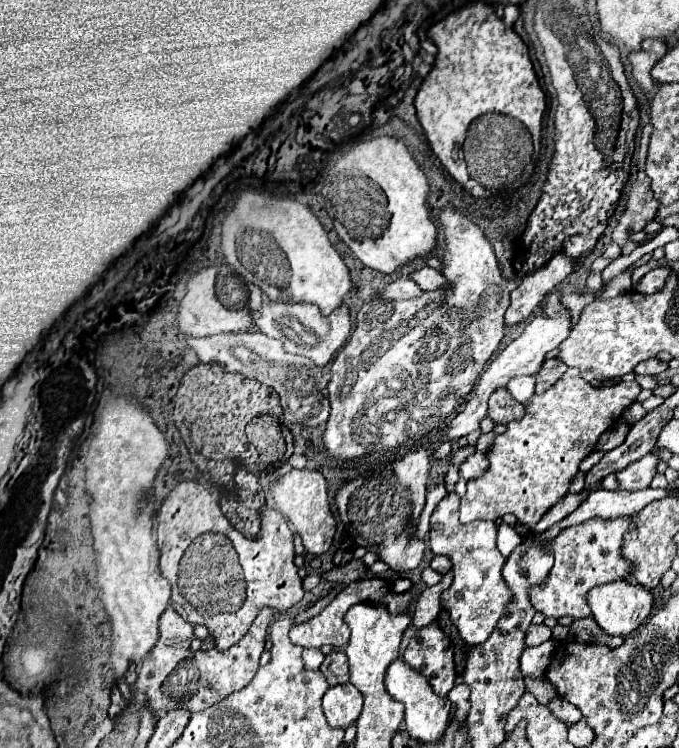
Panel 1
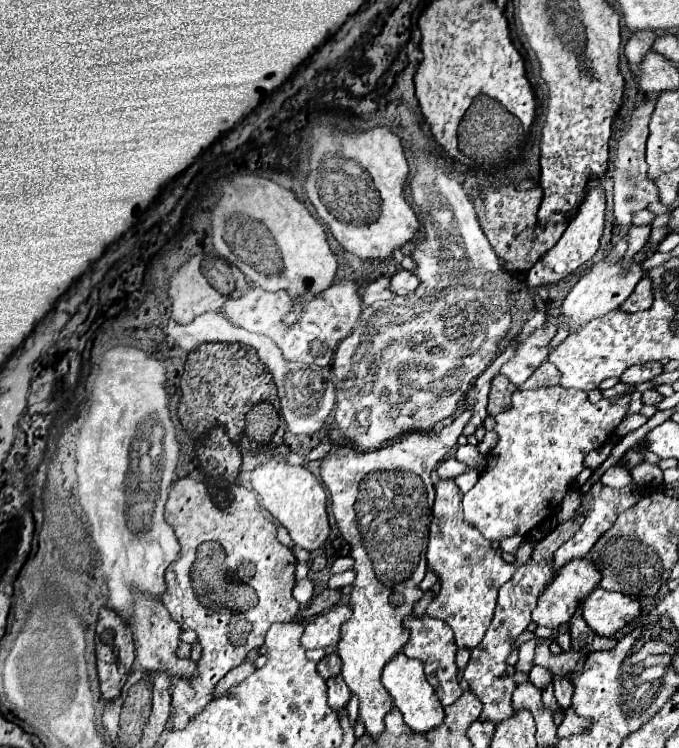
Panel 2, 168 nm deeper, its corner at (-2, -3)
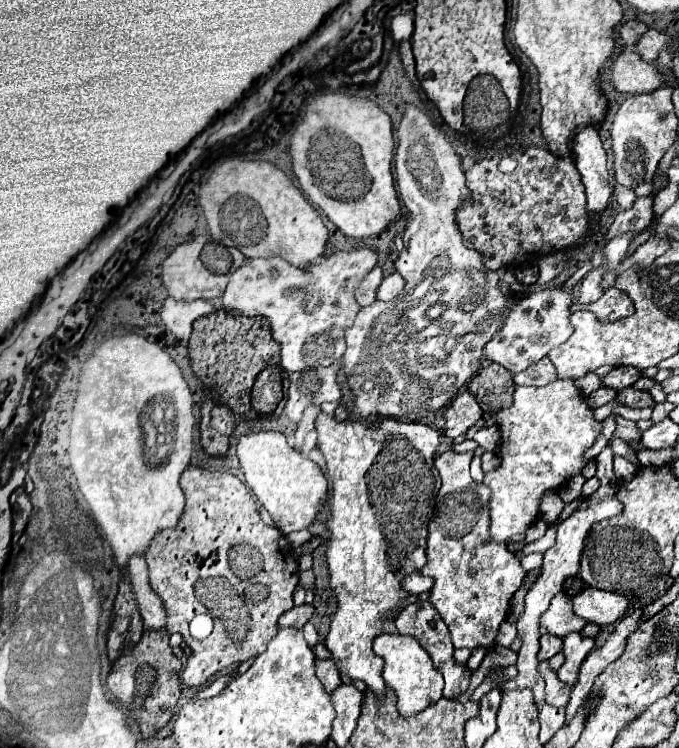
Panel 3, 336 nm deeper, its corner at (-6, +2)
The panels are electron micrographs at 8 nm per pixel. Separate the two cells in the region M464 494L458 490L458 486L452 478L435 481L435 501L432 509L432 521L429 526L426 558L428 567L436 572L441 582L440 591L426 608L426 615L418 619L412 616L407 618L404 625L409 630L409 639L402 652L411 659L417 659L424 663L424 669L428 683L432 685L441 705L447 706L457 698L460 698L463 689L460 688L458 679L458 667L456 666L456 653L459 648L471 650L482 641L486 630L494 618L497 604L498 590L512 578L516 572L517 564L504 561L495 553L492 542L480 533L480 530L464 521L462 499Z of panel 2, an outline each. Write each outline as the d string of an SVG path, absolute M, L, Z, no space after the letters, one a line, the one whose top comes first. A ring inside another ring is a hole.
M452 478L435 481L435 501L432 509L432 521L429 526L426 558L428 567L436 572L441 582L440 591L428 604L426 613L429 617L442 620L451 627L453 639L458 648L471 650L482 641L486 630L494 618L497 604L498 590L512 578L516 572L517 564L504 561L500 555L495 553L492 542L480 533L480 530L464 521L462 510L462 499L464 494L458 490L458 486Z
M427 614L421 619L414 616L407 618L404 625L409 630L409 639L404 645L402 652L407 657L424 663L428 683L436 691L436 696L440 700L441 705L447 706L454 703L457 698L460 698L463 689L460 688L458 667L456 666L456 653L459 648L453 639L451 627L444 621L429 617Z

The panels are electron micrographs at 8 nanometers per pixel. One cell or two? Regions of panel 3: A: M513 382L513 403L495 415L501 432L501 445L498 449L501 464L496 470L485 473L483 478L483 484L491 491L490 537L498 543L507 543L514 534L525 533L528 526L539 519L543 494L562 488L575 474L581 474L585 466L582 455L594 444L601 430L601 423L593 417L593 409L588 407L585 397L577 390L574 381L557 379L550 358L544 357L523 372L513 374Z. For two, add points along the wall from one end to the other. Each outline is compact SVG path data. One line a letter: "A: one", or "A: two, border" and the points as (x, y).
A: two, border (556, 379), (543, 386), (520, 385), (515, 387)

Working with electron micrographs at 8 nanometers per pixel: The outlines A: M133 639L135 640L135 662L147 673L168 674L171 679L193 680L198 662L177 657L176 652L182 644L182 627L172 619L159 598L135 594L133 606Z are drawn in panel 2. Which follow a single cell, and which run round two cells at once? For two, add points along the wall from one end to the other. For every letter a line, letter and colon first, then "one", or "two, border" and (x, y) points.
A: one

